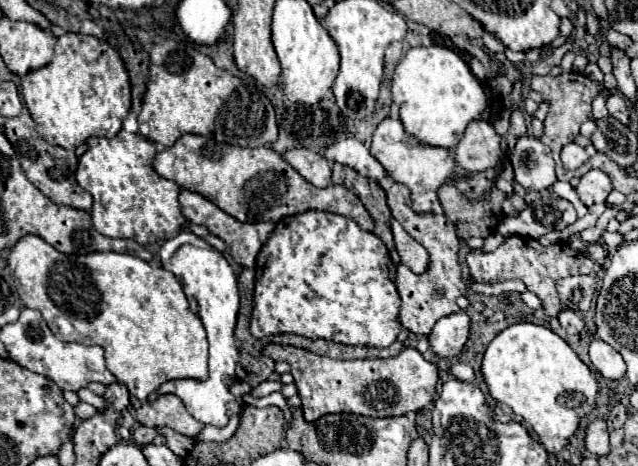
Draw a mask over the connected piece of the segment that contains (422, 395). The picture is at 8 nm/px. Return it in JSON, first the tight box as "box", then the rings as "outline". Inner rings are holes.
{"box":[261,345,437,421],"outline":[[[265,345],[261,351],[273,361],[285,361],[291,365],[291,375],[295,379],[303,417],[307,421],[317,421],[323,415],[352,413],[365,417],[397,417],[421,411],[435,397],[437,367],[423,359],[417,349],[403,349],[397,357],[389,359],[353,359],[335,361],[331,357],[321,357],[305,349],[289,345]]]}

